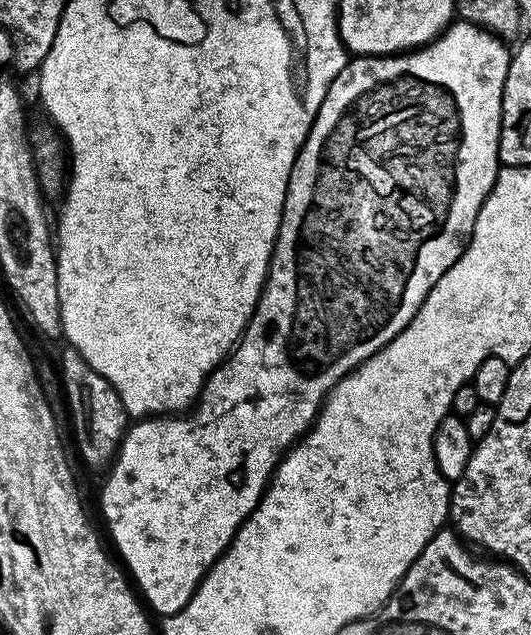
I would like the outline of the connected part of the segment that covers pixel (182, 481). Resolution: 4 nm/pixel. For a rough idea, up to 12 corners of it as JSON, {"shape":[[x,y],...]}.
{"shape":[[511,49],[347,59],[270,272],[102,516],[163,617],[498,177]]}

